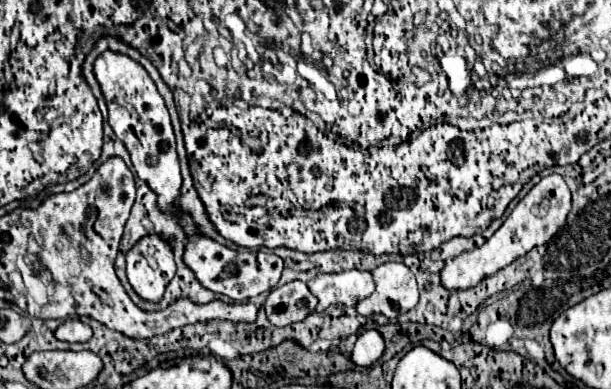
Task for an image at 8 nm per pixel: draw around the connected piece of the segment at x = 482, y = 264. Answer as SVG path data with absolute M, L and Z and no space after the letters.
M548 175L544 177L536 187L530 189L530 193L520 199L520 203L514 207L514 211L508 215L508 219L502 223L502 227L482 245L468 253L462 253L460 257L448 261L444 269L440 271L442 285L446 289L468 289L474 287L484 277L490 277L510 265L514 259L526 255L530 249L548 243L556 231L566 223L566 215L570 213L570 189L564 183L560 175Z

